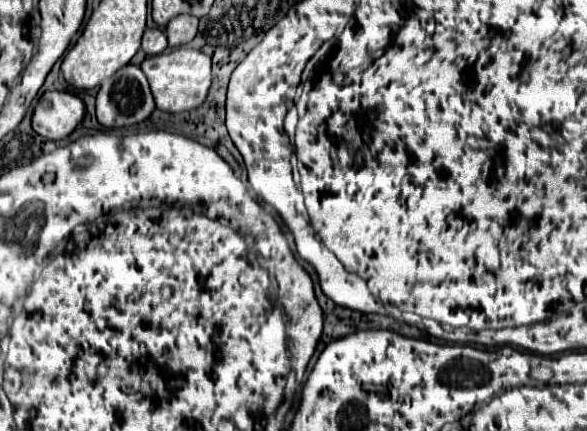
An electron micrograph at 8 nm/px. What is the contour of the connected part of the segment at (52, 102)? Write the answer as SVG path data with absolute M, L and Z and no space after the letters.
M47 90L33 110L33 130L47 140L67 138L85 116L79 96L65 90Z

